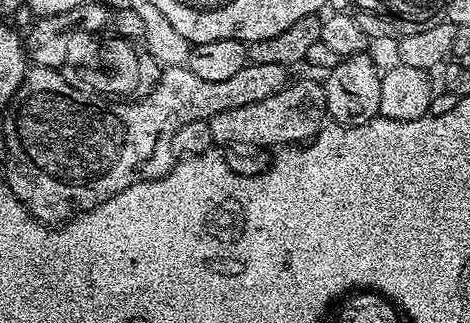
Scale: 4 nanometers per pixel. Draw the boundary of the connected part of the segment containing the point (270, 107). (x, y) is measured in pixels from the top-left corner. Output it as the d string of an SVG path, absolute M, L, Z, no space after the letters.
M293 79L278 94L270 94L270 98L262 98L262 102L250 102L248 106L238 106L234 110L222 110L222 114L214 114L208 119L213 145L249 144L252 148L276 148L281 146L300 146L320 133L329 119L326 106L324 84L316 80Z

